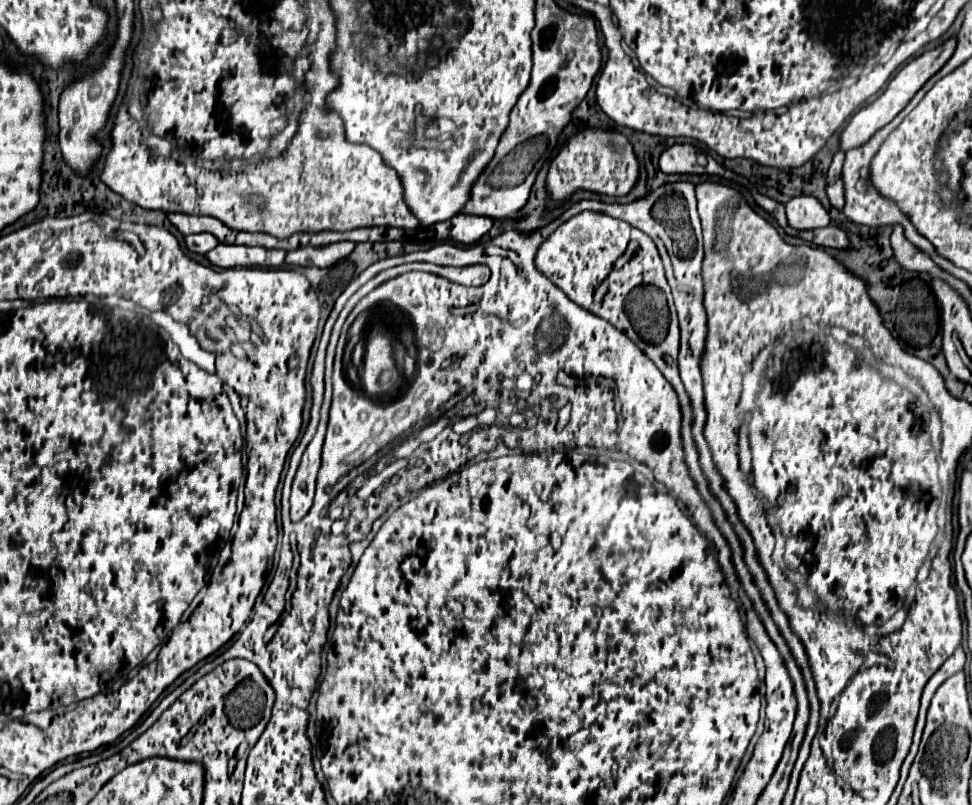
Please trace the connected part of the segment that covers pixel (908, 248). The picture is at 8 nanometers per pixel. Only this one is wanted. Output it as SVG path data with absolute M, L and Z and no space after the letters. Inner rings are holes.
M899 224L893 228L891 246L893 246L893 252L895 252L897 262L899 262L905 270L929 272L931 276L937 276L937 278L941 278L941 280L947 276L945 270L941 270L925 252L919 252L919 248L915 248L915 244L911 244L911 242L905 238L903 228L901 228Z

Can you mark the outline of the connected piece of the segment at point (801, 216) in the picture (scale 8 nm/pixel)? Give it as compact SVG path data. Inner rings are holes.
M795 196L787 204L787 220L793 228L819 228L829 224L829 212L815 196Z

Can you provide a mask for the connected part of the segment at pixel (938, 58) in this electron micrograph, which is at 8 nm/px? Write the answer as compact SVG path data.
M955 36L949 38L947 42L943 42L941 46L937 46L935 50L929 50L929 52L921 54L919 58L913 58L909 64L905 64L905 66L895 74L895 78L887 84L887 88L883 90L883 94L881 94L877 100L873 100L871 104L867 104L865 108L861 108L861 110L851 118L849 126L847 126L847 128L843 130L843 134L841 134L841 150L847 152L847 150L851 150L851 148L861 146L861 144L863 144L865 140L869 140L879 128L883 128L885 124L889 124L889 122L905 108L905 104L915 96L915 92L917 92L937 70L943 68L943 64L951 58L953 50L955 50Z

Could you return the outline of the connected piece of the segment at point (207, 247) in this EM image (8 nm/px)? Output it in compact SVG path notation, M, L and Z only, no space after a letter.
M191 234L191 236L185 236L185 244L189 250L193 252L199 252L199 254L207 254L211 252L211 248L215 248L219 244L219 240L215 240L215 236L211 234Z

